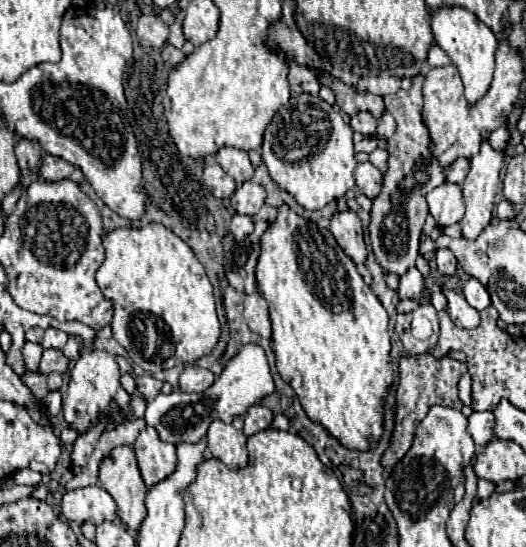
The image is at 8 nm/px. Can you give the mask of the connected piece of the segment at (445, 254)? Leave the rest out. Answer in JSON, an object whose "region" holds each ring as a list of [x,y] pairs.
{"region":[[[438,249],[436,251],[436,265],[438,265],[440,275],[448,275],[448,277],[456,275],[458,261],[456,261],[456,257],[448,249]]]}

